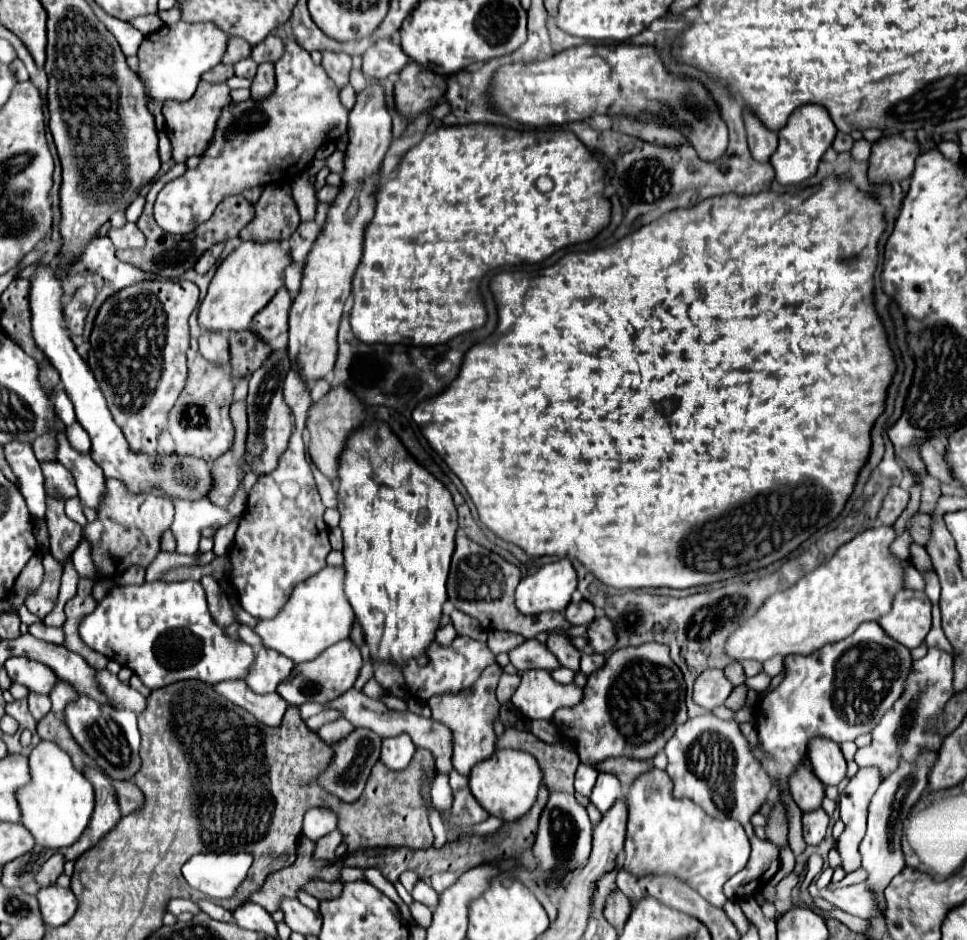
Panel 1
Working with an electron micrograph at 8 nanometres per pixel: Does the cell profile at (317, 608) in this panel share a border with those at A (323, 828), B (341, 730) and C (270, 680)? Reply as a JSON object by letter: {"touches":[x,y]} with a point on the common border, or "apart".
{"A":"apart","B":"apart","C":{"touches":[281,653]}}

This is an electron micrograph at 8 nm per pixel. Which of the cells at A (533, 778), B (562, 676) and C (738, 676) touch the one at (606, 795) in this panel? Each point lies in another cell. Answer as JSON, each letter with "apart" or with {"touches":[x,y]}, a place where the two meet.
{"A":"apart","B":"apart","C":"apart"}

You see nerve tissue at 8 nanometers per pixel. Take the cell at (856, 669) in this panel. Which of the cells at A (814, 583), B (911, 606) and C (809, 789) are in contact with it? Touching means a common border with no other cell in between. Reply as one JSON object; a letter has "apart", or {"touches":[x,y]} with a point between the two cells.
{"A":{"touches":[831,642]},"B":{"touches":[890,636]},"C":{"touches":[790,777]}}

